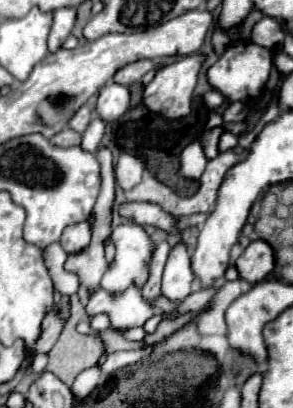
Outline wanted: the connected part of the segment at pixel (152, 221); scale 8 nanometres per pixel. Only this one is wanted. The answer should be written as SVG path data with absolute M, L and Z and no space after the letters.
M125 203L119 213L123 217L133 217L139 225L153 225L163 231L175 231L175 219L153 203Z

